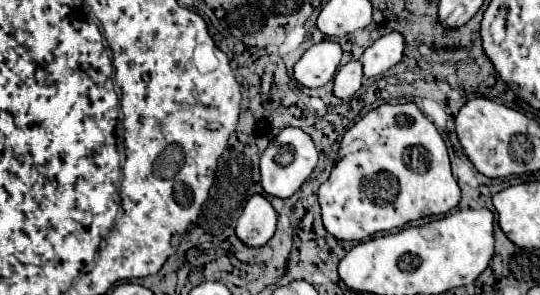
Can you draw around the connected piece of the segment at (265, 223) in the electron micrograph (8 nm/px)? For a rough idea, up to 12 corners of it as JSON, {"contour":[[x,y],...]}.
{"contour":[[251,196],[237,220],[235,234],[259,248],[275,234],[271,202]]}

